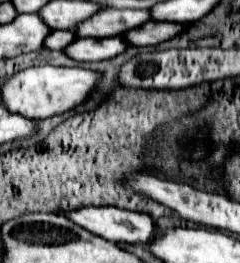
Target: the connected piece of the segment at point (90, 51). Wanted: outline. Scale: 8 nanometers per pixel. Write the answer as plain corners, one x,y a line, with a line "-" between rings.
121,36
115,38
75,38
67,50
63,50
75,62
99,62
121,54
127,42

